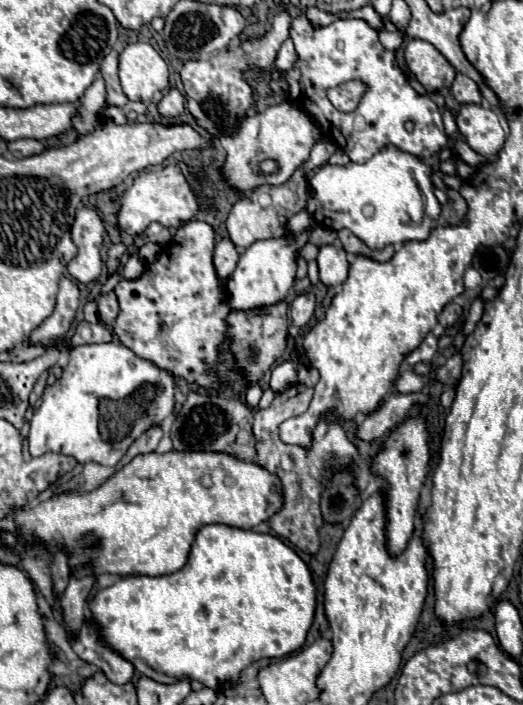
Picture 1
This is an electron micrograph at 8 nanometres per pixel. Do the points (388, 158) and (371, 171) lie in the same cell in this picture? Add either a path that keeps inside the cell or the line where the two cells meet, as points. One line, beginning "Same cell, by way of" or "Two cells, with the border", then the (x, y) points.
Same cell, by way of (379, 162)

